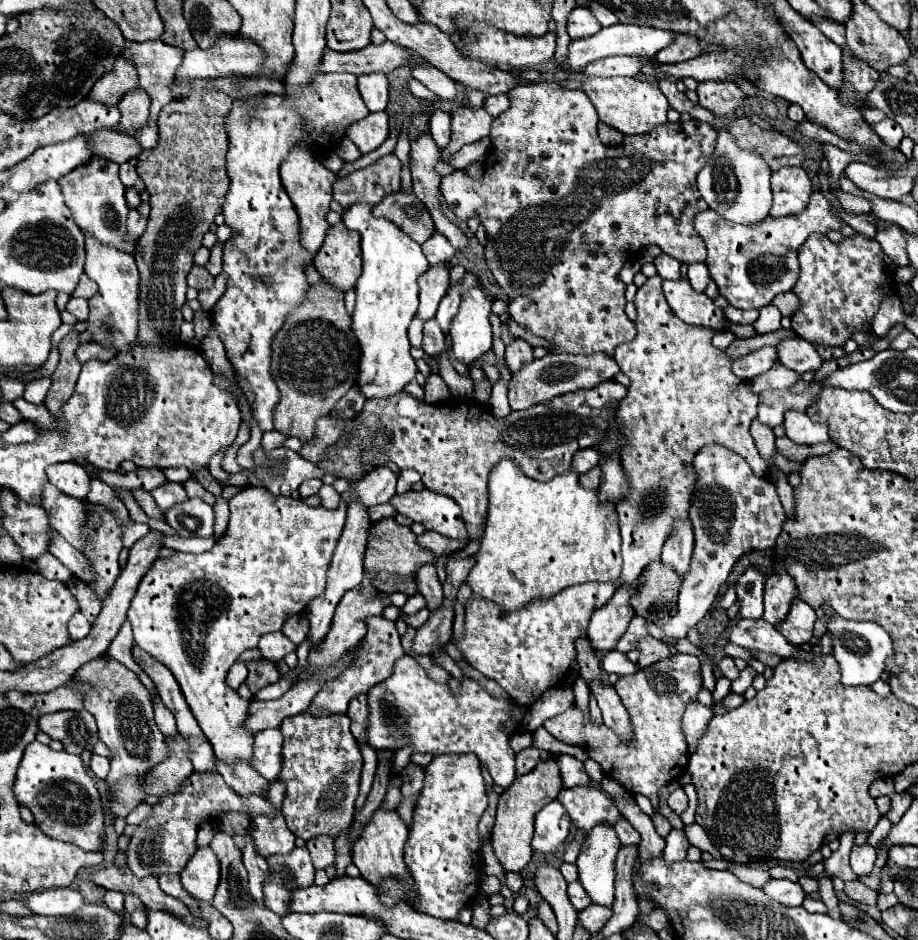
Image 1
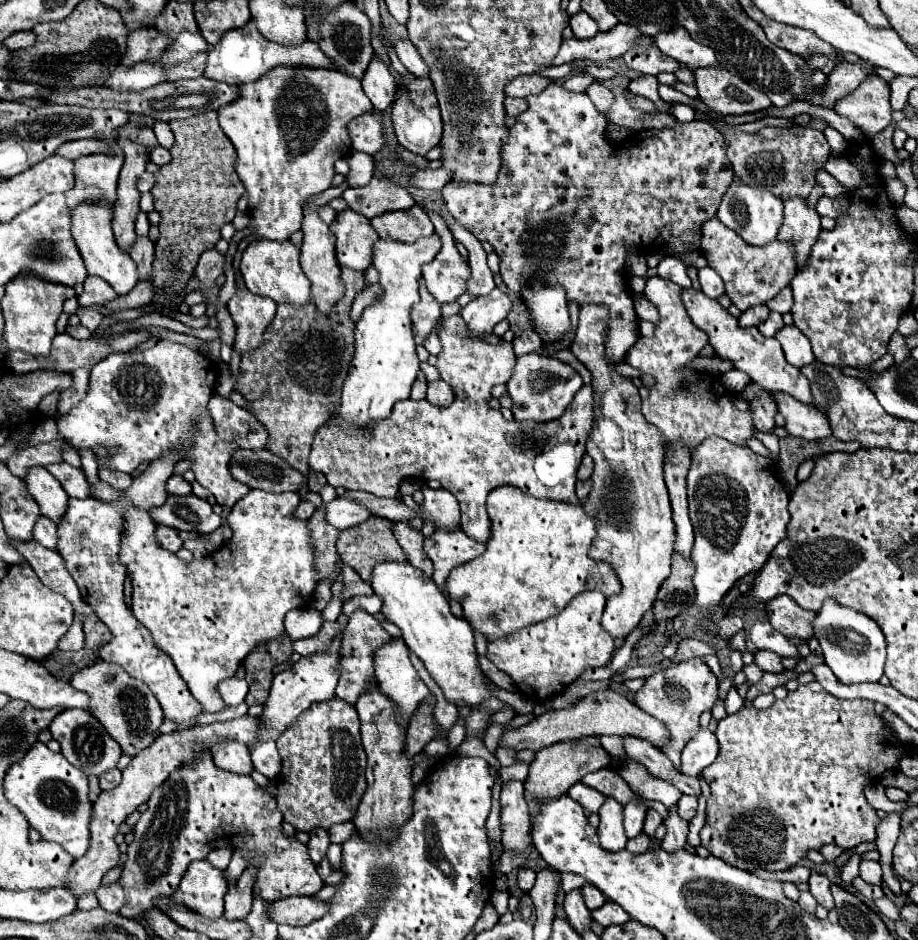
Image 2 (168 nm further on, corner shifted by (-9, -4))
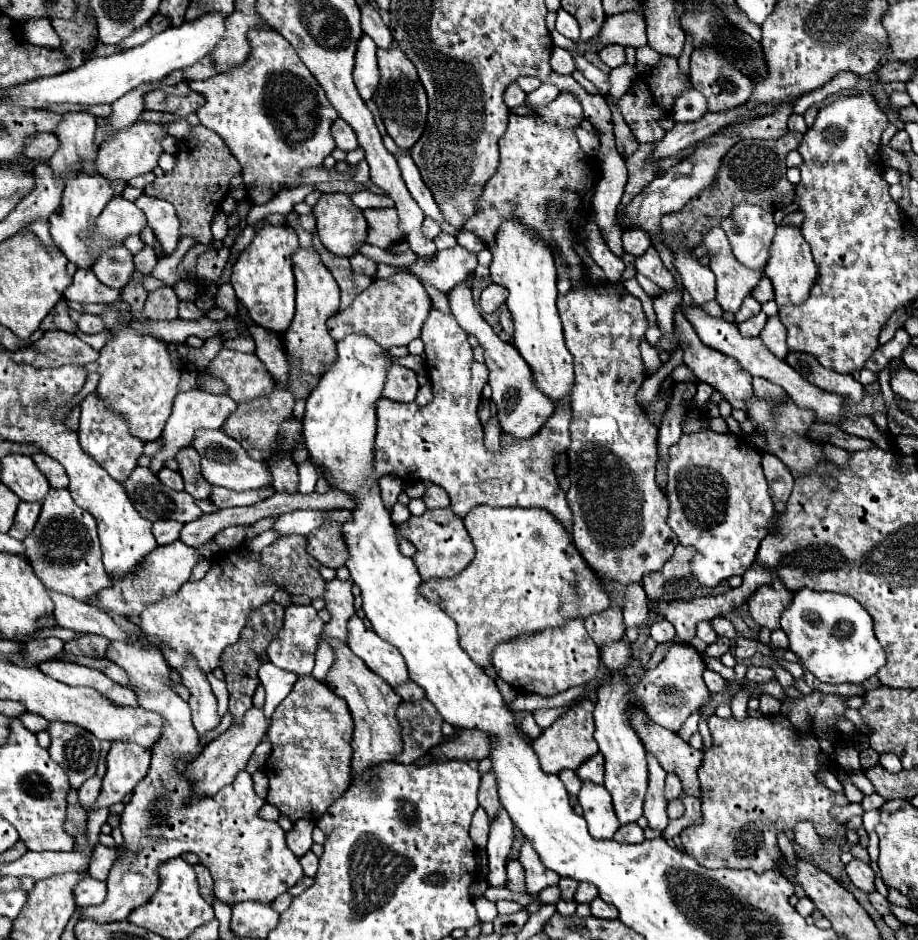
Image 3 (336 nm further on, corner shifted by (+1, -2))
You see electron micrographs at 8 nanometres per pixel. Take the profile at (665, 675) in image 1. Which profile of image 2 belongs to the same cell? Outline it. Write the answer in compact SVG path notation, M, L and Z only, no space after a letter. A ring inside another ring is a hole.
M694 657L690 661L684 661L680 665L672 665L664 671L658 671L650 675L640 691L636 691L636 705L646 711L648 715L660 719L672 733L672 739L668 745L662 747L662 753L674 763L678 769L682 747L696 735L698 731L698 719L704 711L710 711L712 705L718 699L718 679L708 669L702 657Z

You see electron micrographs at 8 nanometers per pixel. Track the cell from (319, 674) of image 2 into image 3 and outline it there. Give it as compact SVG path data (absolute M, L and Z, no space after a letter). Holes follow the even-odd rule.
M250 707L244 715L242 725L230 727L218 739L208 743L204 747L204 751L200 753L200 757L196 757L196 761L188 767L188 777L192 777L192 781L194 781L194 791L198 795L208 795L208 793L212 795L212 793L220 791L224 785L228 785L230 781L234 781L236 773L246 767L256 745L266 737L268 727L270 727L270 721L264 715L264 709L262 707Z

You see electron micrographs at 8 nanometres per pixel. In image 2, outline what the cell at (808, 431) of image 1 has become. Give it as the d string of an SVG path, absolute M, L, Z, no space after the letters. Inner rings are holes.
M776 391L774 399L778 405L778 411L786 419L784 429L790 435L802 437L808 441L824 439L824 437L832 435L828 419L826 419L826 415L822 415L822 411L818 407L800 403L798 399L794 399L792 395L782 393L782 391Z

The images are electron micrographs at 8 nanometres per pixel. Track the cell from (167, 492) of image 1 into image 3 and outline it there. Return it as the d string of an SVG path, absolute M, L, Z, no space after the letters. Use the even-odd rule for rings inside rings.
M164 467L164 469L158 473L158 479L160 479L166 487L170 487L170 489L176 489L176 491L182 491L182 489L184 489L180 473L178 473L178 471L172 471L172 469L168 469L168 467Z

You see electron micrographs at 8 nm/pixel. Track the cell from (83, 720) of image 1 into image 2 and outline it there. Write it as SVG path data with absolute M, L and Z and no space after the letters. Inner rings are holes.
M64 709L60 711L54 721L50 723L50 733L52 737L60 743L60 753L78 769L82 769L88 777L90 775L96 775L100 777L104 771L116 767L120 755L122 755L122 749L120 745L108 735L108 731L102 727L102 723L92 717L90 713L86 711L78 711L78 709Z

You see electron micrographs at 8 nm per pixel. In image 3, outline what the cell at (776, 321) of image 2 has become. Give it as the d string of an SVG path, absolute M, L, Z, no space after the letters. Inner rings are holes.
M758 313L756 317L750 317L748 321L744 321L744 323L740 323L738 325L738 329L740 329L740 333L742 335L746 335L746 337L754 337L754 335L760 335L760 331L764 329L764 325L766 325L766 313Z

